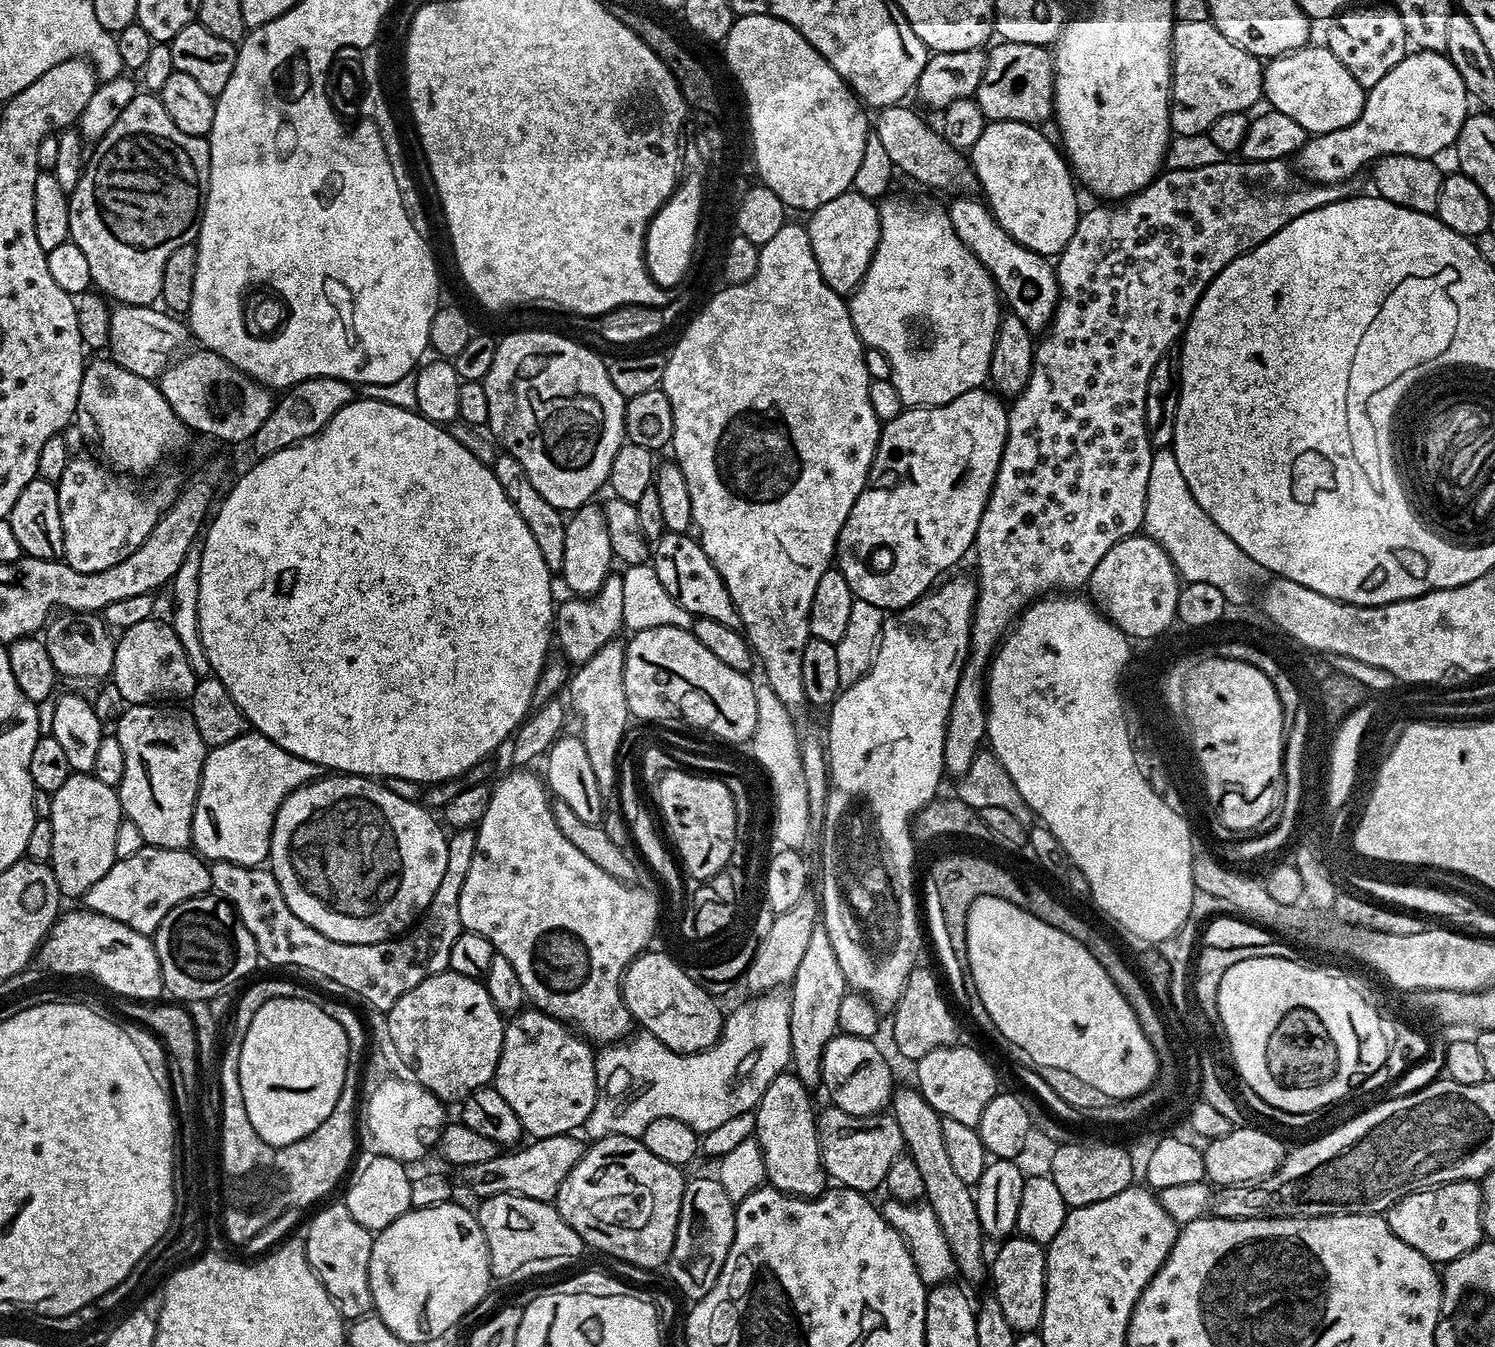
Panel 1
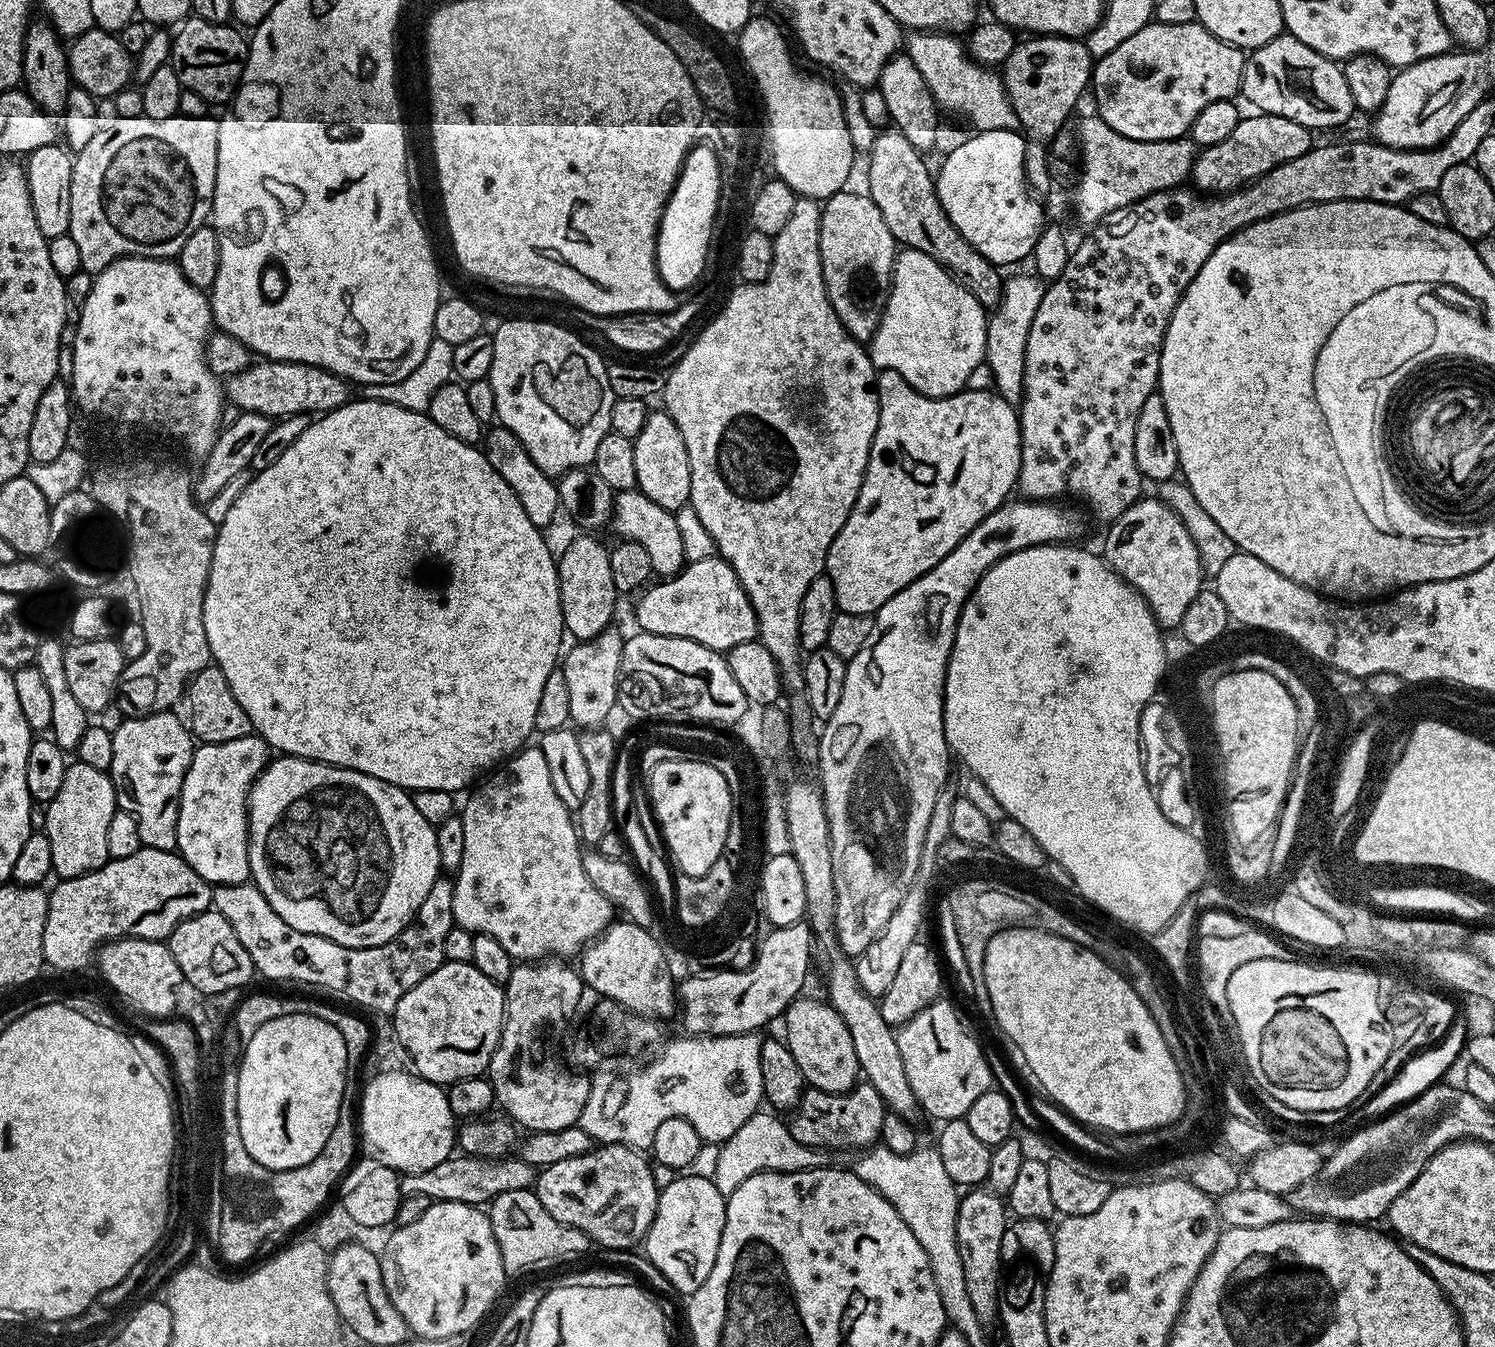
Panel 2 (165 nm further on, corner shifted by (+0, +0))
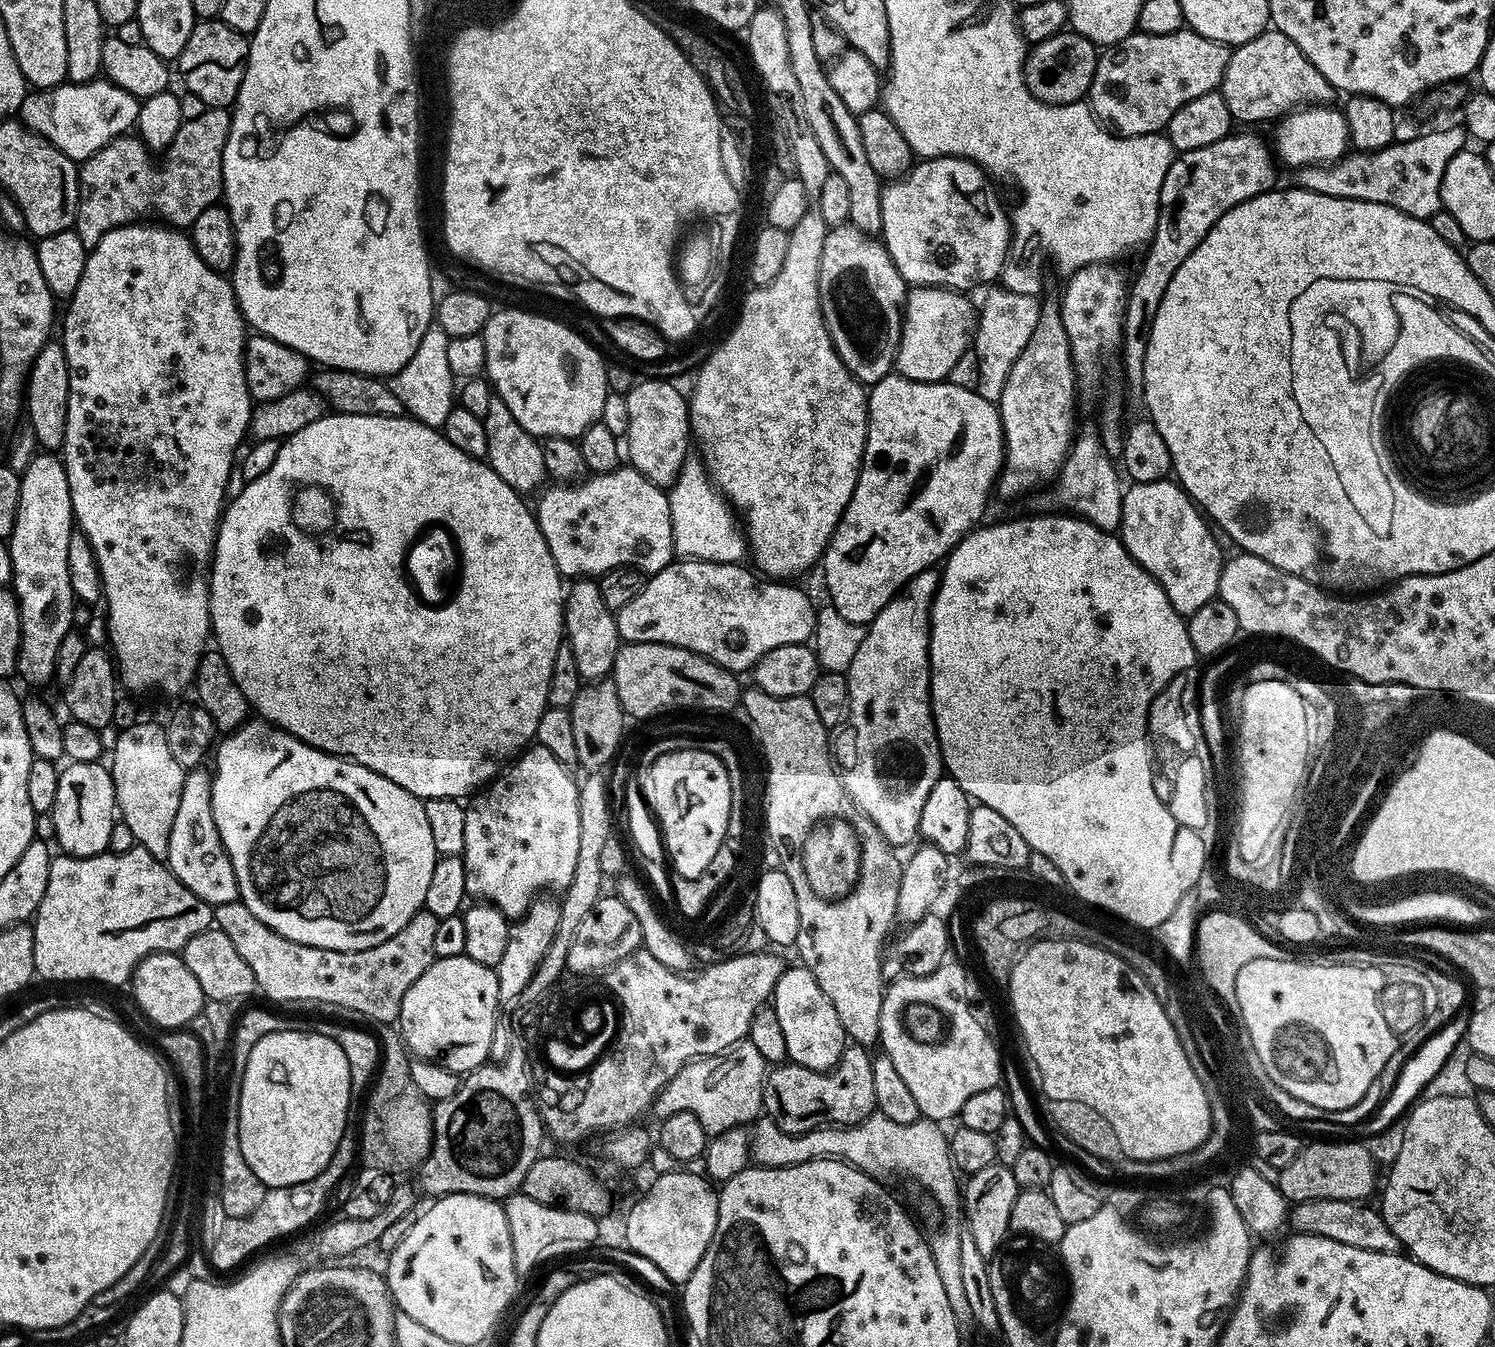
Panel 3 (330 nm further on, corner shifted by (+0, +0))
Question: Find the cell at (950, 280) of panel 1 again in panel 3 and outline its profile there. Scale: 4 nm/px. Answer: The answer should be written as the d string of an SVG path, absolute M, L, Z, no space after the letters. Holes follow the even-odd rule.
M913 287L907 293L904 301L904 329L900 332L900 349L896 352L895 371L901 376L934 384L947 381L950 370L965 359L964 351L969 351L974 340L976 321L978 319L977 309L972 308L965 293L950 288L917 288Z

